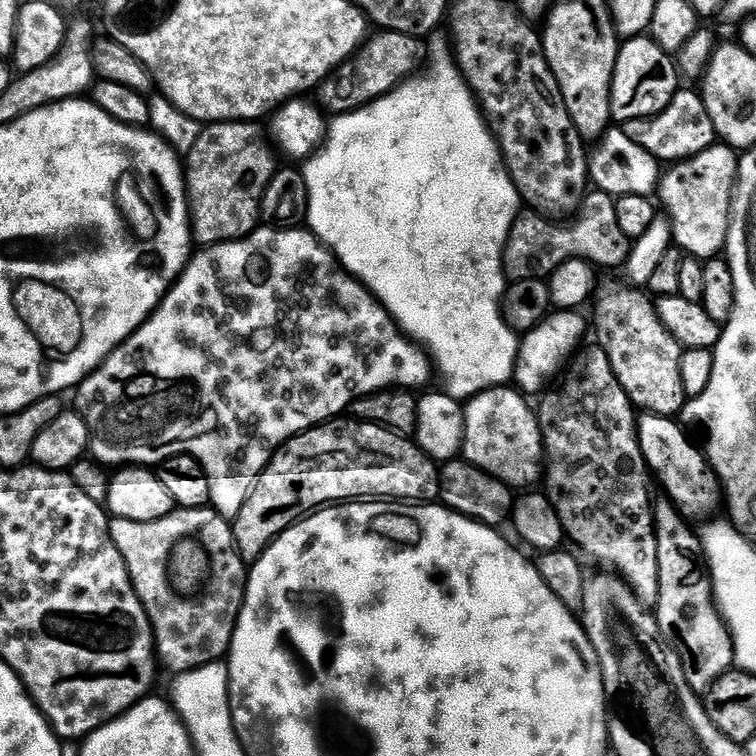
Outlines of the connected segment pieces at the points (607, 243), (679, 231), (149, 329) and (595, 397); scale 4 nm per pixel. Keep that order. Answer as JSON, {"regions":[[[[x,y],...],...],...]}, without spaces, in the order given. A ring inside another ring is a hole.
{"regions":[[[[592,190],[581,199],[578,211],[575,213],[575,215],[577,214],[576,220],[570,221],[569,224],[551,224],[547,215],[537,214],[532,210],[521,211],[508,232],[508,241],[504,243],[505,277],[509,281],[544,280],[551,277],[556,268],[568,260],[587,260],[593,266],[601,264],[604,268],[617,267],[619,269],[628,259],[630,242],[622,234],[622,230],[618,230],[618,218],[614,214],[615,205],[615,199],[608,193]]],[[[727,146],[707,148],[698,156],[700,168],[696,168],[696,176],[692,176],[692,172],[688,172],[688,176],[684,176],[684,180],[688,180],[688,184],[684,184],[684,188],[679,187],[676,195],[667,197],[666,204],[672,211],[670,224],[674,229],[675,243],[681,249],[688,244],[683,251],[687,252],[689,248],[692,248],[687,254],[689,257],[707,262],[724,252],[738,164],[736,164],[737,153]]],[[[260,226],[242,240],[231,240],[226,244],[205,247],[197,256],[195,253],[185,264],[184,271],[176,277],[172,287],[165,292],[164,298],[156,307],[155,312],[140,325],[137,332],[133,332],[123,340],[96,369],[100,375],[100,412],[102,412],[106,404],[114,402],[120,396],[124,380],[134,376],[136,372],[144,372],[144,368],[154,374],[166,376],[166,362],[172,362],[172,360],[206,362],[206,364],[194,364],[194,366],[206,368],[210,372],[210,376],[196,376],[196,374],[184,376],[182,374],[182,378],[188,378],[186,380],[188,382],[188,398],[186,400],[190,400],[188,402],[188,406],[190,406],[190,444],[186,448],[170,450],[170,454],[166,454],[166,460],[169,460],[171,456],[193,456],[206,470],[206,478],[210,482],[211,507],[229,522],[235,521],[242,506],[246,506],[246,498],[250,498],[258,478],[272,461],[272,455],[288,440],[294,439],[295,436],[318,424],[326,424],[333,418],[343,417],[356,401],[364,397],[373,396],[385,390],[415,390],[414,388],[422,387],[428,380],[429,357],[396,327],[396,322],[388,315],[388,311],[381,307],[379,301],[359,280],[349,276],[340,267],[336,257],[312,235],[311,231],[303,231],[299,232],[296,226],[288,226],[283,230],[276,226]]],[[[599,346],[584,350],[571,361],[564,385],[554,389],[538,407],[540,437],[544,440],[542,492],[562,522],[569,541],[573,540],[590,559],[600,564],[609,563],[621,572],[621,577],[629,576],[637,597],[651,597],[658,588],[656,513],[654,496],[648,493],[650,476],[636,438],[634,423],[638,416],[610,366],[610,358],[606,358]]]]}

